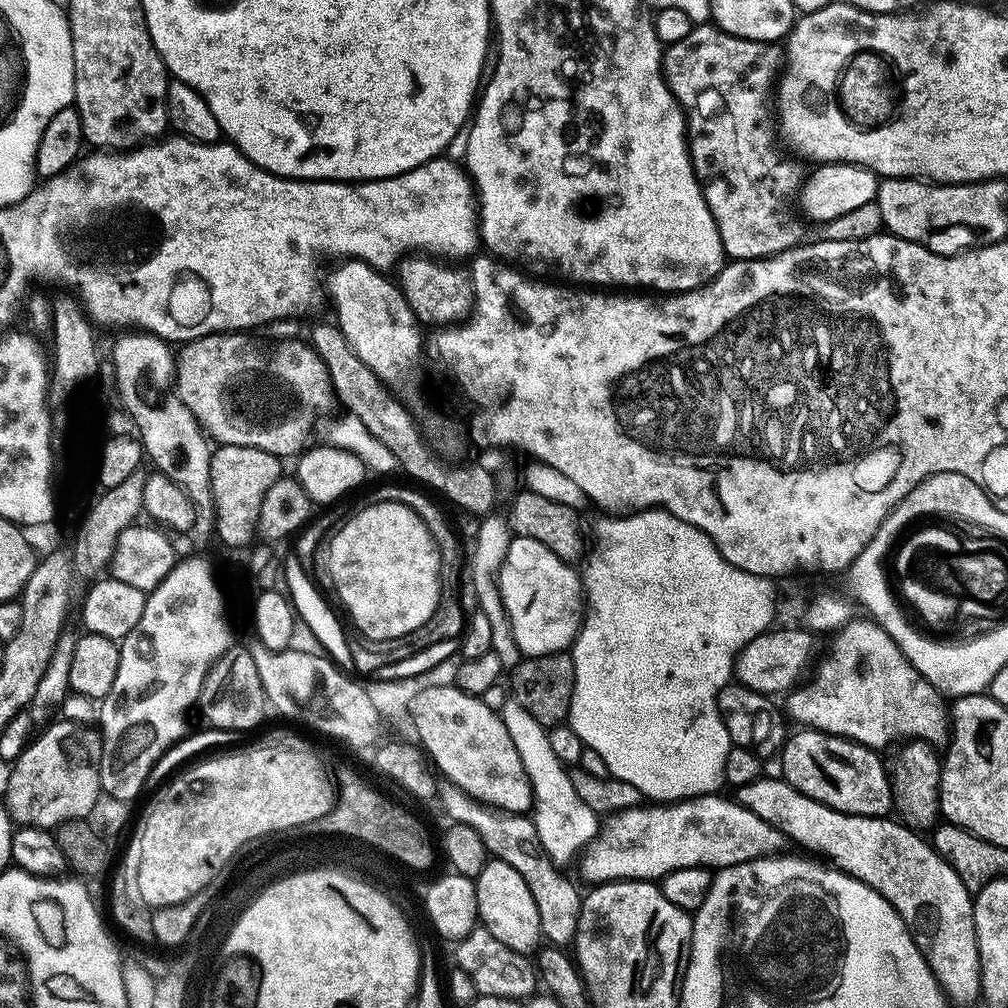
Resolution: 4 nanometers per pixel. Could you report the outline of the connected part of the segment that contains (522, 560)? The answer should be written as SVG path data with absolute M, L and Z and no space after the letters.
M513 535L510 550L506 550L506 558L500 567L498 585L514 642L518 642L518 650L525 657L568 652L572 643L576 641L576 636L580 632L580 623L584 621L586 597L581 573L577 569L575 572L574 569L576 568L571 563L558 558L557 554L547 549L542 542Z

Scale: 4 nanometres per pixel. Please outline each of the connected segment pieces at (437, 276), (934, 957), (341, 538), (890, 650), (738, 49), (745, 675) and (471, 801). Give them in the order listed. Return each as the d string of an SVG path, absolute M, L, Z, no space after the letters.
M408 254L395 265L395 283L421 325L451 326L463 321L471 313L472 277L465 269L463 272L452 264L455 263L428 254Z
M768 774L761 775L759 780L755 780L754 782L746 782L742 785L742 787L735 789L734 799L737 804L746 806L746 810L750 810L750 814L758 814L758 818L762 818L762 822L770 822L770 826L774 826L774 830L778 830L781 834L788 837L789 841L791 841L793 845L801 844L801 846L804 847L806 851L817 852L818 855L825 856L825 858L820 858L823 858L825 861L831 862L833 865L835 865L837 869L839 869L839 871L846 873L847 876L853 876L855 880L860 880L866 886L870 886L874 890L878 890L878 894L882 894L882 898L886 898L886 902L890 902L890 906L894 906L894 910L898 910L898 914L902 918L902 922L906 922L906 926L910 930L910 934L914 938L914 942L918 946L918 950L926 958L926 962L930 966L930 970L934 974L934 978L940 983L940 987L944 989L944 995L948 997L949 1001L956 1002L956 1000L958 1000L960 1003L964 1004L974 998L977 999L977 996L980 993L980 955L978 954L978 938L974 934L974 906L972 905L972 901L974 899L973 893L968 892L966 890L966 886L962 886L962 878L958 878L958 874L954 874L954 870L951 868L951 866L949 866L949 864L947 864L947 862L945 862L944 859L938 855L935 848L932 847L931 843L929 843L929 841L925 839L925 837L924 840L922 837L920 837L923 835L921 835L919 831L909 828L907 824L901 822L899 819L896 818L885 818L883 816L855 816L854 814L846 814L845 812L839 812L838 810L834 810L830 806L826 806L822 802L814 802L814 798L806 798L806 794L802 794L794 786L790 786L787 780L783 778L777 778L777 780L775 780L774 777L768 776Z
M376 500L372 502L369 508L354 513L347 520L348 517L331 533L330 539L327 541L328 576L332 579L332 584L336 587L336 592L340 595L340 600L344 603L349 618L356 623L356 628L360 631L357 633L365 640L389 640L390 638L402 638L406 634L418 630L418 626L422 626L422 622L426 622L430 618L430 614L434 614L434 610L440 601L440 547L436 545L436 540L430 534L430 530L424 525L422 518L418 518L418 514L414 514L414 510L410 510L407 506L398 502Z
M854 618L835 633L836 649L832 652L832 661L821 670L820 677L813 684L806 688L799 687L787 697L787 715L800 723L797 725L829 732L832 736L843 736L873 750L887 749L895 737L897 740L915 738L927 740L933 746L943 745L950 736L950 716L946 711L945 697L936 691L928 679L918 674L886 630L882 630L871 618L863 619Z
M712 22L697 23L682 38L682 42L674 42L667 45L664 50L664 68L668 84L672 88L672 93L679 101L681 108L686 113L688 122L688 152L692 156L692 165L696 171L696 177L700 183L702 194L706 198L706 206L710 206L710 214L714 214L714 222L718 226L718 238L722 238L725 257L729 261L734 260L765 260L767 256L777 256L779 252L786 252L791 248L797 248L805 243L804 224L800 221L800 216L796 213L796 204L798 208L798 197L801 195L801 189L806 183L806 168L799 164L792 156L787 156L780 149L780 144L776 141L776 128L778 132L778 116L774 111L772 113L772 91L774 93L778 88L778 77L786 64L786 52L779 43L766 40L747 40L738 38L734 34L724 32L716 27Z
M807 627L780 628L763 632L750 642L736 658L735 679L750 690L761 692L766 697L776 698L779 692L788 694L801 683L800 675L812 660L816 644L813 633Z
M441 779L437 783L436 796L438 801L440 800L441 810L449 816L447 819L451 823L465 824L473 828L478 838L482 838L489 857L514 866L514 870L522 874L530 895L534 897L534 906L538 906L541 937L549 945L567 949L576 939L582 892L559 873L561 871L558 866L546 854L531 815L502 812L490 808L470 794L466 794L466 790L453 784L451 780Z

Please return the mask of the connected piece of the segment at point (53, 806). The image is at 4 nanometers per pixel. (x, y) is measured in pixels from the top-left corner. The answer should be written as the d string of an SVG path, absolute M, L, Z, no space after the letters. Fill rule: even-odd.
M60 720L52 724L44 733L37 735L29 743L18 759L11 765L12 773L8 776L8 815L17 825L29 828L55 830L67 820L82 820L91 817L96 808L96 799L101 799L99 787L88 788L88 779L100 771L100 755L104 749L103 739L95 727L87 728L84 724L75 724L72 720Z

